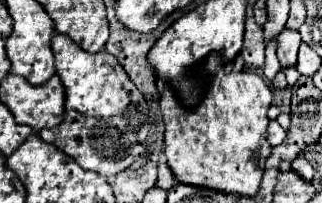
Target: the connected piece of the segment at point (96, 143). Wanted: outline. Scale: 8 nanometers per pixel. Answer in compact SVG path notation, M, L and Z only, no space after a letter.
M56 33L52 37L52 53L56 59L56 75L60 77L64 89L66 89L66 101L64 101L64 121L52 129L42 129L38 137L54 147L58 147L62 153L72 157L82 169L94 171L106 179L114 179L120 171L130 167L138 157L146 155L146 135L152 127L150 123L150 107L144 99L144 95L130 83L126 71L122 71L122 65L118 65L118 59L114 55L100 51L96 55L82 51L68 35Z

